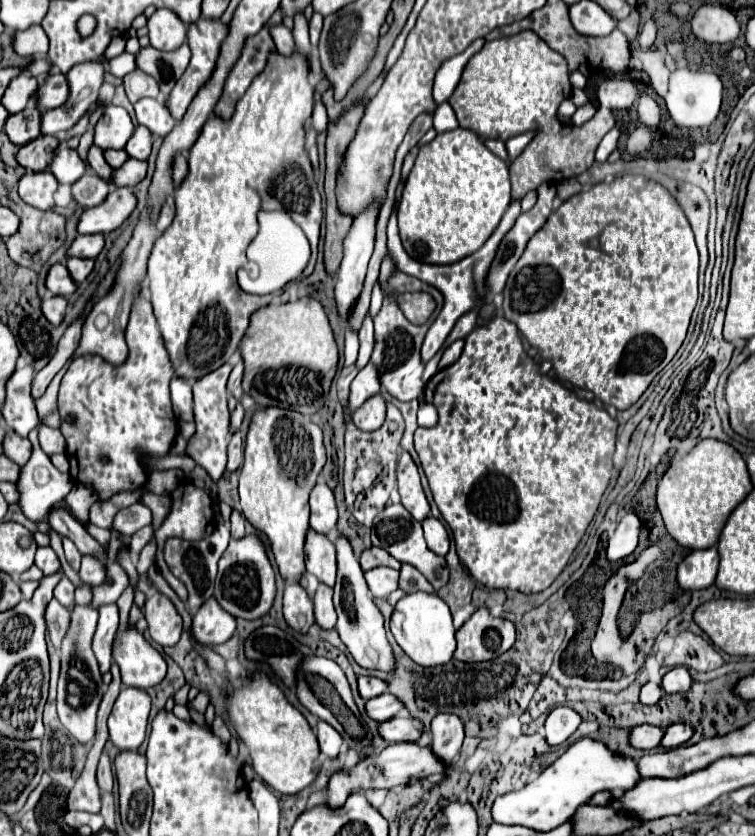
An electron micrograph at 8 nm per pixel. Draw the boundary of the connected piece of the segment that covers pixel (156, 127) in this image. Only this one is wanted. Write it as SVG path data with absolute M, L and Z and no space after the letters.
M150 97L140 99L134 105L134 109L136 109L138 123L146 125L158 137L166 137L166 133L170 133L176 125L172 113L160 99L150 99Z

